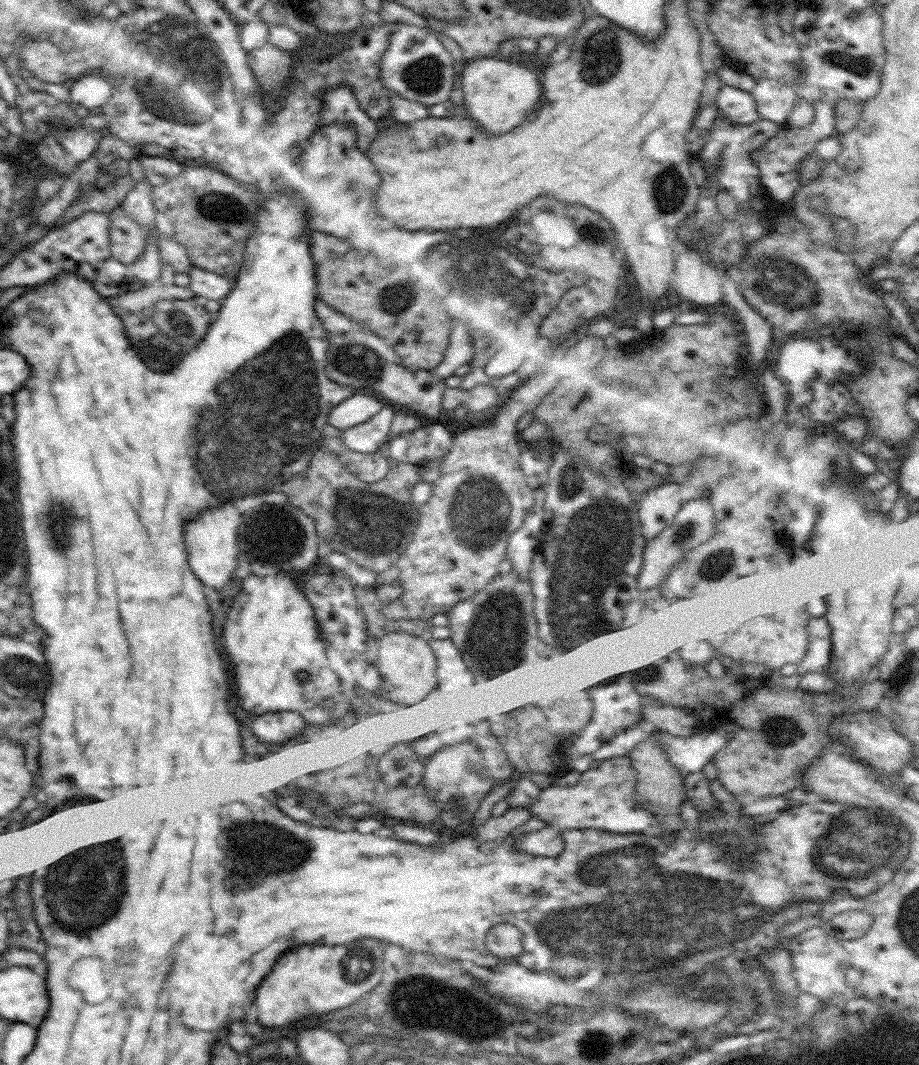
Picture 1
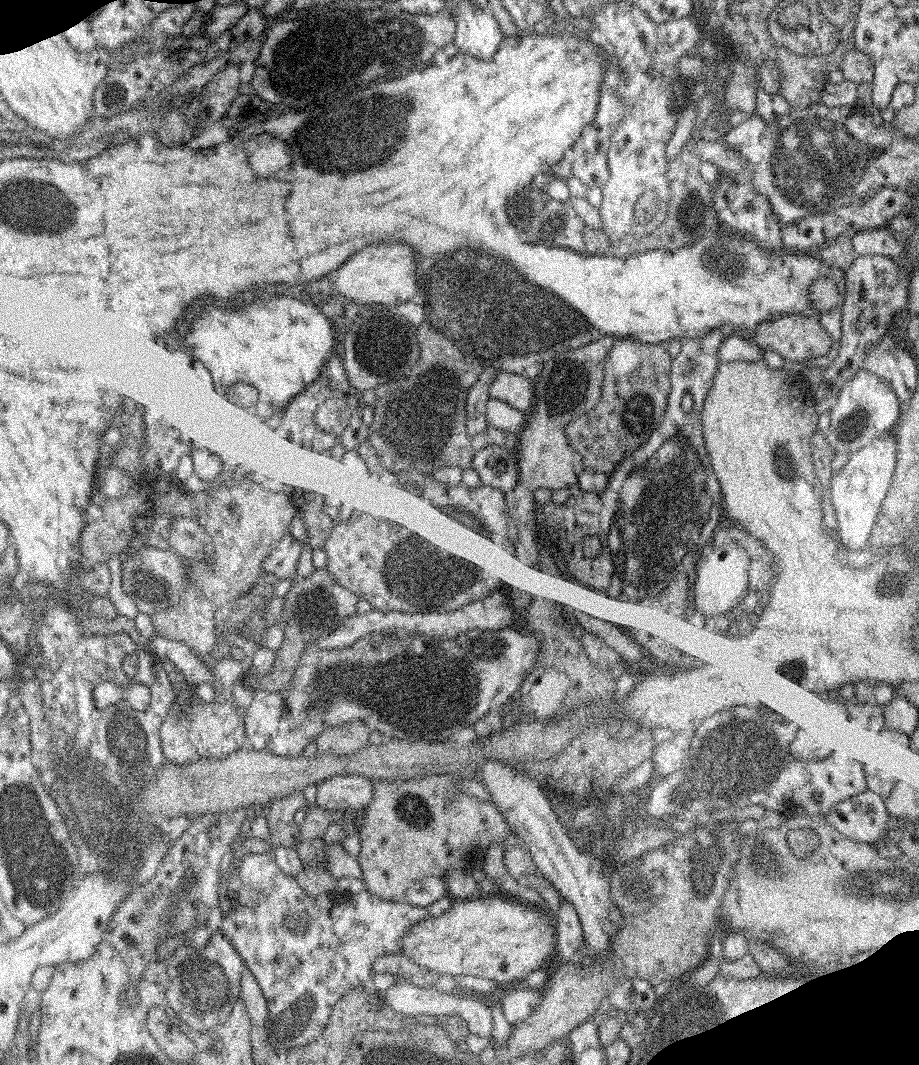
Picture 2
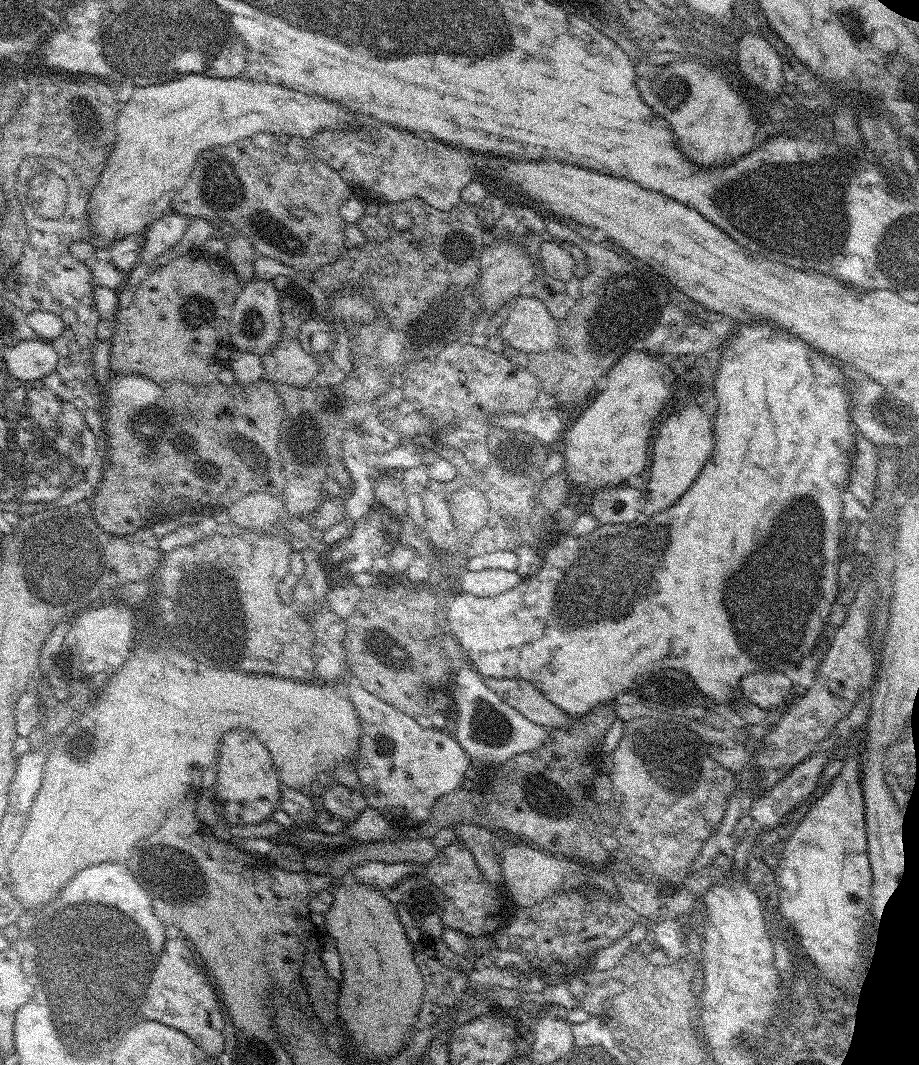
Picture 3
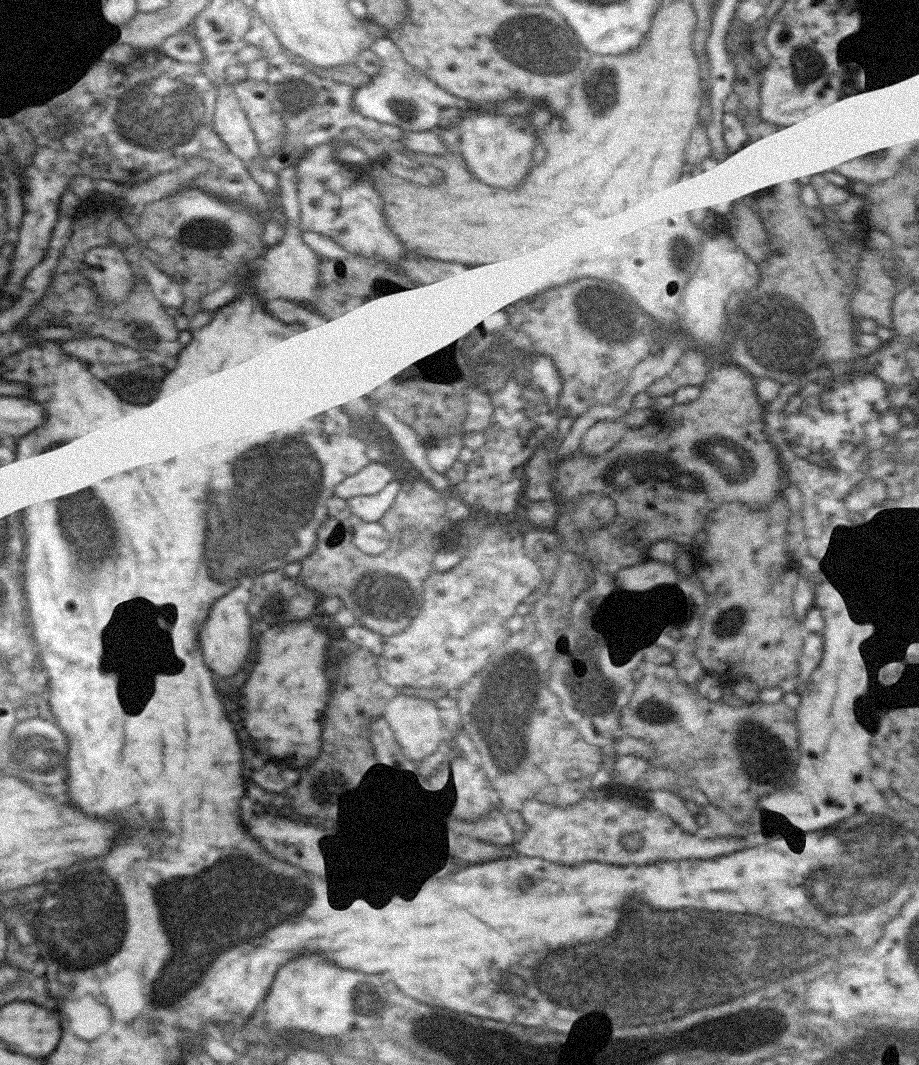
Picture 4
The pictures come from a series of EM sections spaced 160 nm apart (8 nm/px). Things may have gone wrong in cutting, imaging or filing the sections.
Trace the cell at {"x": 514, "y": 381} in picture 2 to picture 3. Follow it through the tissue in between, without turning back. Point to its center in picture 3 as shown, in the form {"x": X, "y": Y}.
{"x": 485, "y": 582}

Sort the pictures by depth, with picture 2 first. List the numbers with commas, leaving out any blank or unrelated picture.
2, 1, 4, 3

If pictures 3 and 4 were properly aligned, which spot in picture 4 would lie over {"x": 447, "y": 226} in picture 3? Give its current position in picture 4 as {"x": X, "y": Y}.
{"x": 528, "y": 784}

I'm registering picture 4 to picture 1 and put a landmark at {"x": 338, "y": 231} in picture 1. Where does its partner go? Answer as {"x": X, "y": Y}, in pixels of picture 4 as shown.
{"x": 311, "y": 244}

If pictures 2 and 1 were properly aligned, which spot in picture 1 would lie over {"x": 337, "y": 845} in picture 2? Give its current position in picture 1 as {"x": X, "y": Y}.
{"x": 745, "y": 689}

